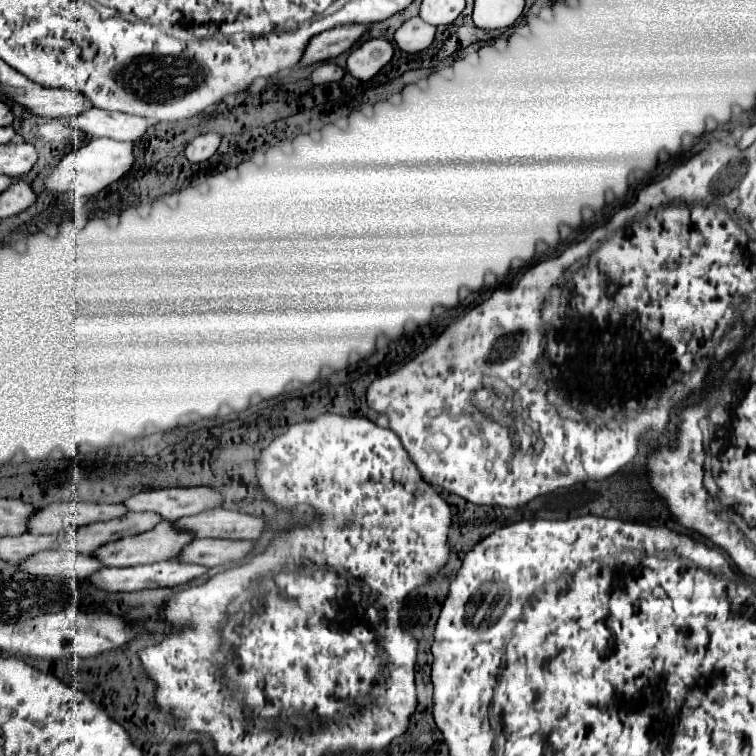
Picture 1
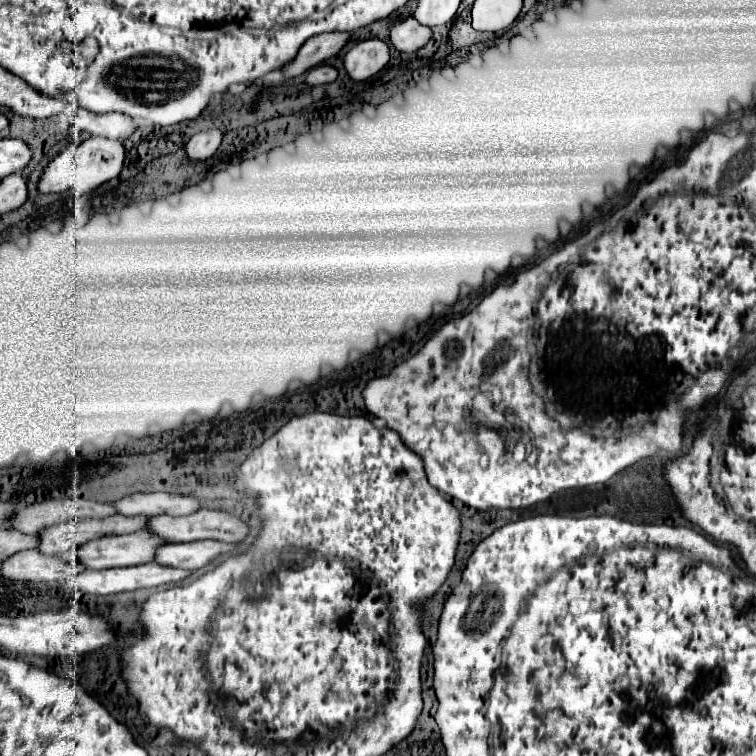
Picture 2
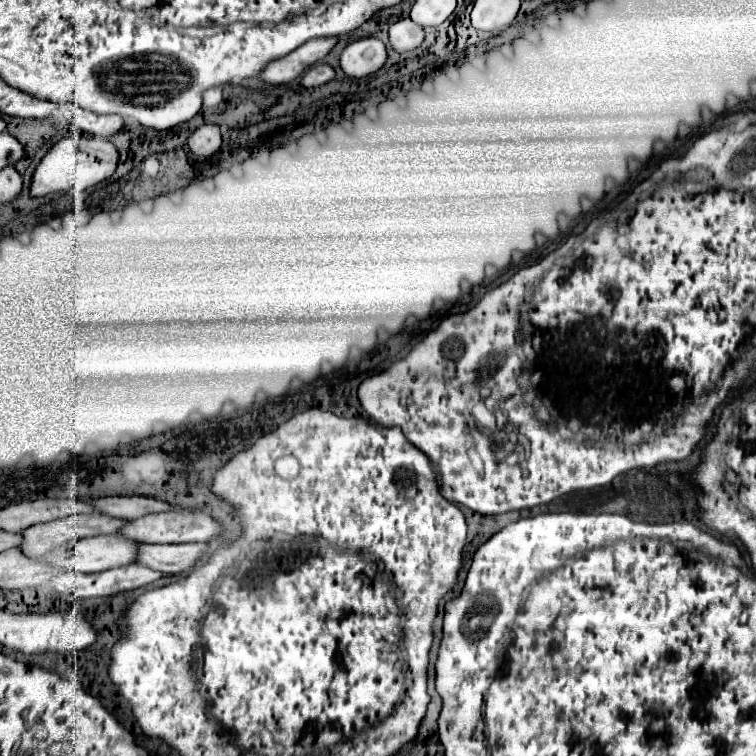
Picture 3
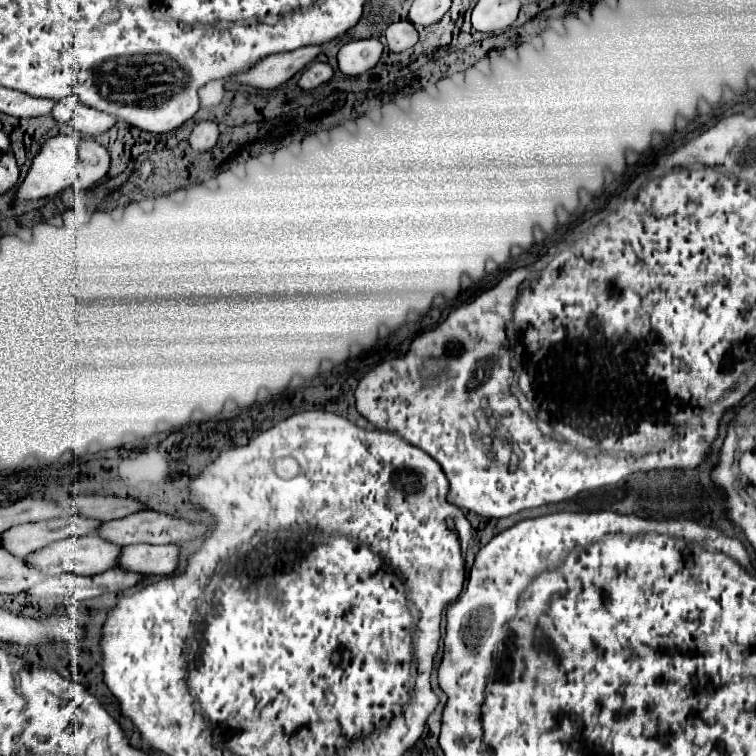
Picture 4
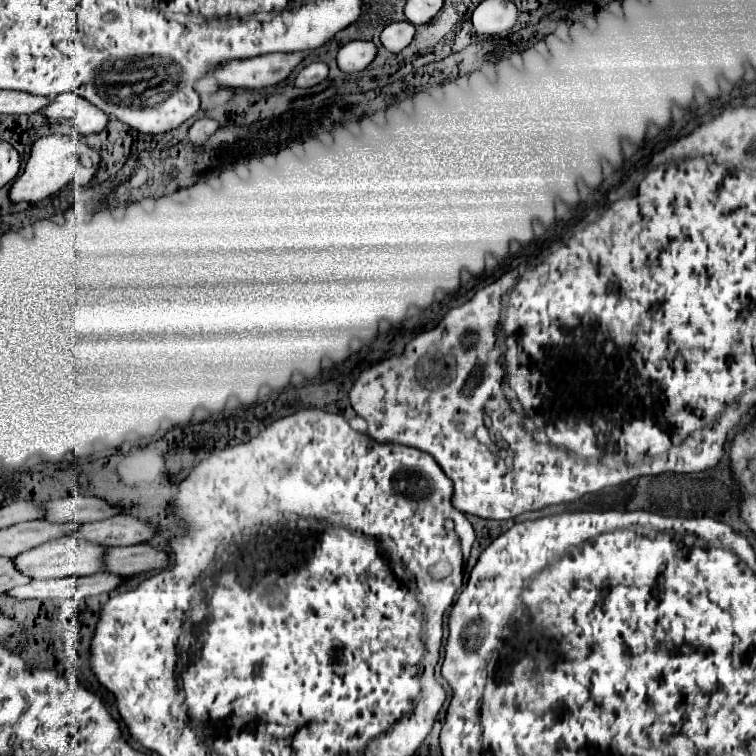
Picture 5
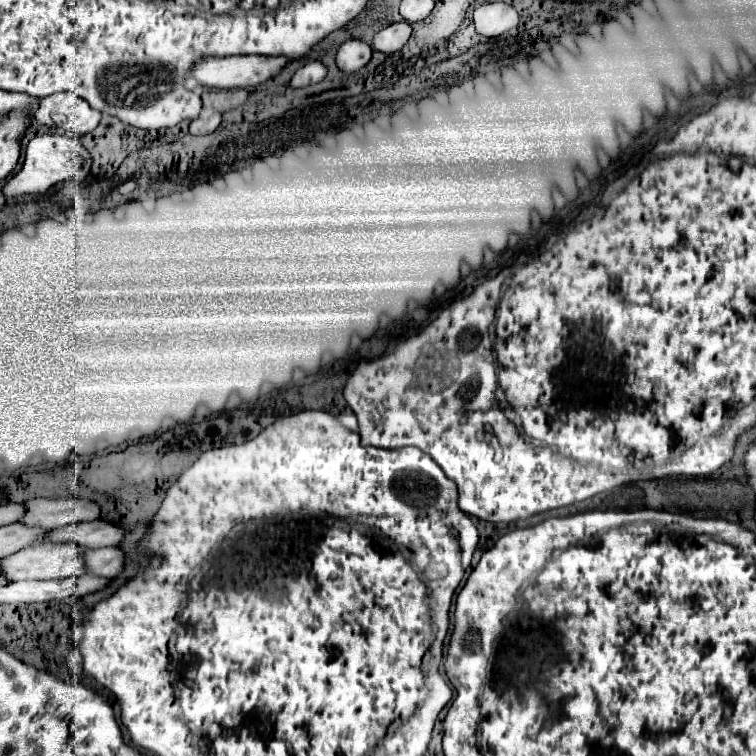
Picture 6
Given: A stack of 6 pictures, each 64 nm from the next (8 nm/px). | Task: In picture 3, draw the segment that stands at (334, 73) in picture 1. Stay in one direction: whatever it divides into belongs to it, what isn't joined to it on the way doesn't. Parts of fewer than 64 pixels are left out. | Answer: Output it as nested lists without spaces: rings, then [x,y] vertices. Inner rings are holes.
[[[314,64],[306,70],[306,74],[302,76],[302,86],[304,88],[316,88],[316,86],[322,86],[326,82],[330,82],[334,78],[334,68],[328,66],[328,64]]]

